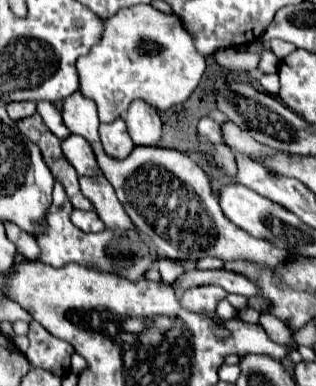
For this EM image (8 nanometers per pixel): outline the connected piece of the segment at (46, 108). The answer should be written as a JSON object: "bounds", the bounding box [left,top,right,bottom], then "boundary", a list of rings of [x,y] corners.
{"bounds":[37,101,69,139],"boundary":[[[37,101],[37,112],[43,117],[43,123],[49,127],[49,131],[53,131],[53,135],[57,135],[59,139],[65,139],[69,135],[61,111],[51,101]]]}

